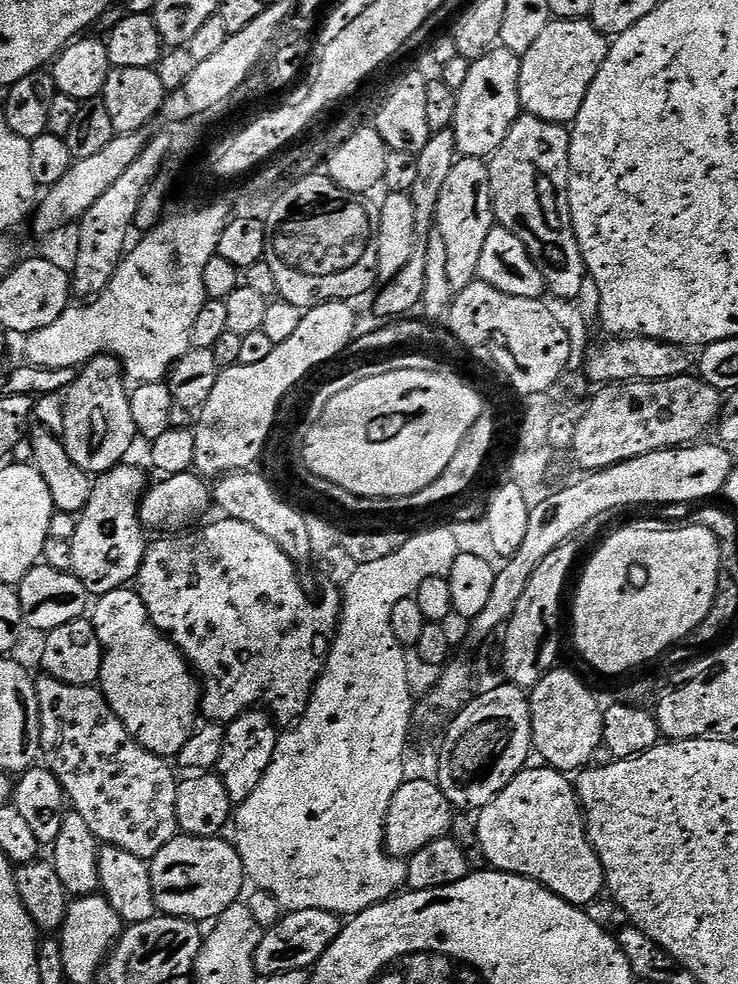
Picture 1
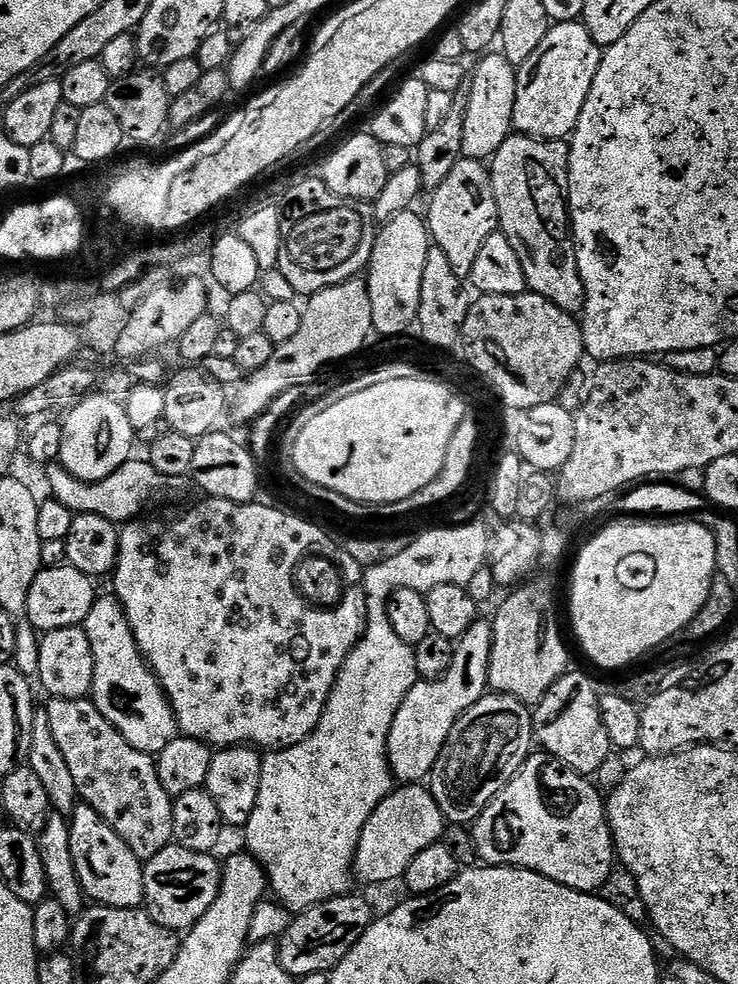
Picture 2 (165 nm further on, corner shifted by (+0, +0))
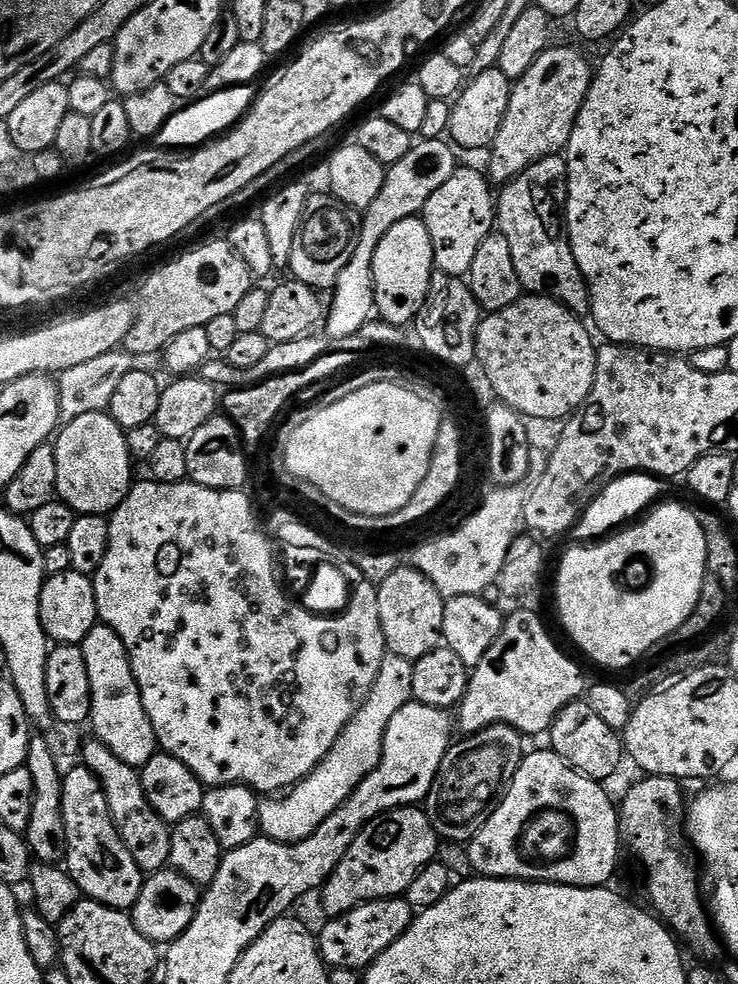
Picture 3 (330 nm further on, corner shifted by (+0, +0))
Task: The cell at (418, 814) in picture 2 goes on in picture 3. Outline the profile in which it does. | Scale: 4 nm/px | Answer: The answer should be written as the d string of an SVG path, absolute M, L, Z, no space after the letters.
M423 807L395 808L374 818L354 838L322 889L325 917L341 916L368 900L390 900L405 895L419 872L438 856L438 837Z

